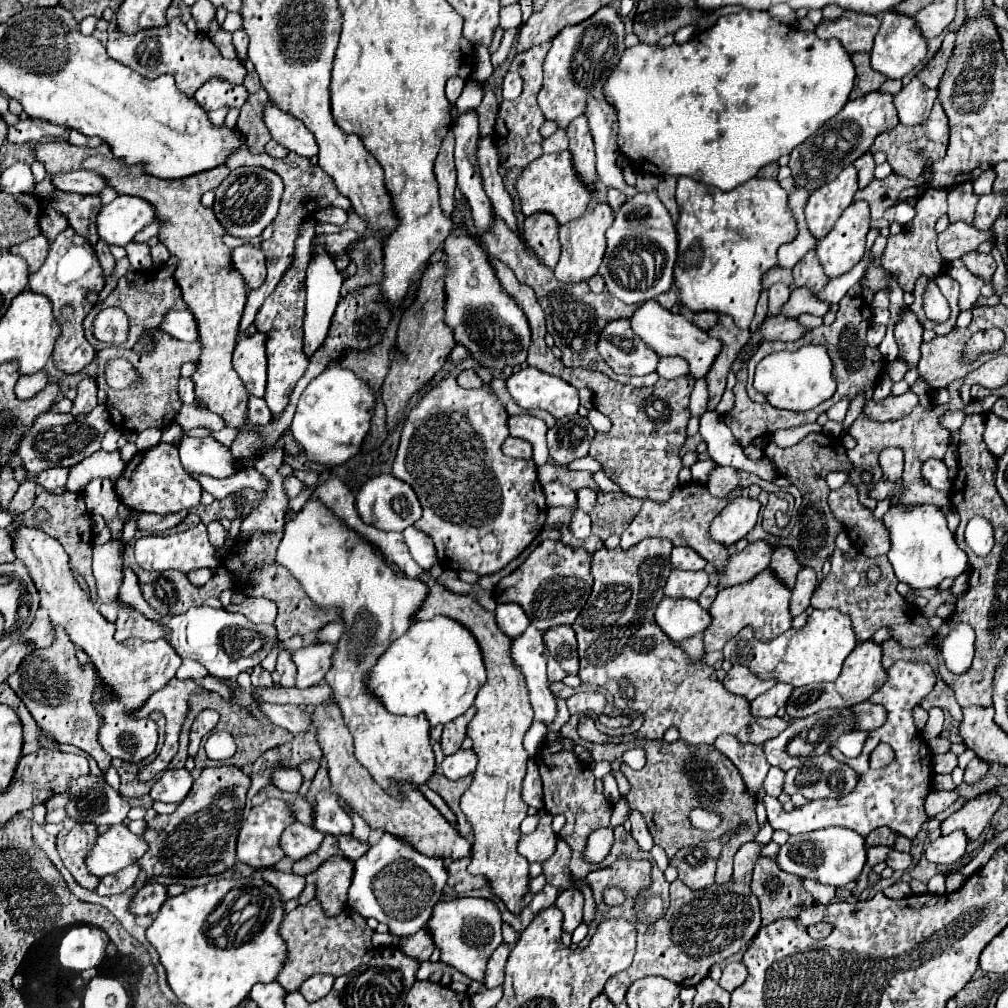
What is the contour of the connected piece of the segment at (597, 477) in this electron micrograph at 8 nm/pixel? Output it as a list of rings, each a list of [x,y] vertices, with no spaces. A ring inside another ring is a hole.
[[[602,470],[595,472],[593,478],[603,492],[622,492],[619,486],[607,478]]]

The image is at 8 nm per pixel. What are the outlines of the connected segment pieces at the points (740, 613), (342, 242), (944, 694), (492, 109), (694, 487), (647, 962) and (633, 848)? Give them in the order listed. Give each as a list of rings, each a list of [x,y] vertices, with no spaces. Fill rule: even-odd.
[[[769,570],[759,572],[757,578],[749,580],[749,584],[735,584],[733,588],[719,590],[715,602],[709,608],[713,624],[705,630],[705,650],[707,652],[723,650],[731,636],[735,636],[745,626],[751,626],[755,638],[759,640],[771,640],[779,636],[781,632],[789,630],[793,622],[793,616],[789,612],[789,600],[791,588],[785,588],[785,584],[781,584],[781,580],[777,580]]]
[[[341,230],[341,232],[337,232],[337,234],[315,236],[311,248],[317,248],[317,244],[321,244],[332,257],[338,271],[342,273],[350,263],[345,254],[345,248],[347,248],[347,244],[355,242],[357,238],[359,238],[359,234],[355,234],[353,230]]]
[[[937,682],[935,686],[935,700],[927,700],[927,704],[921,704],[925,710],[933,708],[933,706],[939,706],[943,710],[947,710],[955,720],[961,720],[961,706],[957,704],[955,696],[953,696],[953,690],[947,688],[945,682]]]
[[[485,86],[485,98],[483,102],[477,106],[477,114],[479,114],[479,134],[481,136],[491,136],[493,134],[493,126],[495,126],[495,116],[497,116],[497,98],[493,96],[493,92]]]
[[[691,482],[691,484],[679,484],[673,494],[671,500],[665,504],[657,504],[653,500],[645,500],[639,514],[633,518],[633,522],[627,526],[627,530],[621,534],[621,550],[629,550],[631,546],[635,546],[637,542],[641,542],[643,538],[651,538],[651,536],[659,536],[659,538],[667,538],[673,542],[673,546],[689,546],[693,548],[701,558],[705,558],[715,572],[721,572],[721,568],[725,568],[725,564],[729,562],[729,550],[725,544],[721,542],[713,542],[711,534],[709,534],[709,526],[713,522],[713,518],[735,498],[739,498],[743,492],[741,486],[733,488],[729,492],[727,498],[715,498],[711,496],[711,492],[707,490],[705,484],[699,482]]]
[[[751,842],[751,846],[743,844],[735,854],[735,866],[733,866],[733,878],[727,884],[719,886],[713,884],[705,890],[689,890],[681,880],[671,882],[671,906],[663,914],[661,920],[657,920],[651,926],[637,924],[637,950],[633,964],[625,968],[623,972],[615,974],[605,984],[605,994],[609,1000],[619,1006],[623,1002],[625,990],[631,982],[643,978],[643,976],[663,976],[667,980],[673,980],[681,986],[695,986],[699,980],[703,980],[713,964],[723,962],[725,958],[733,956],[741,948],[745,948],[751,938],[757,934],[761,926],[759,916],[759,902],[749,890],[751,882],[751,870],[757,862],[757,856],[761,856],[761,850],[765,844]]]
[[[615,826],[613,834],[615,834],[613,848],[611,848],[611,854],[601,862],[603,866],[609,866],[619,854],[635,854],[635,858],[649,858],[651,860],[651,854],[649,852],[641,852],[639,844],[631,836],[631,832],[627,832],[623,826]]]

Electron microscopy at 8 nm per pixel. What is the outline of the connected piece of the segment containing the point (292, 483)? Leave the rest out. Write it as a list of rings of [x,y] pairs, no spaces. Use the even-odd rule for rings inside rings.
[[[287,476],[285,478],[285,494],[287,494],[287,498],[295,498],[297,494],[301,494],[305,490],[305,484],[303,482],[299,482],[297,478],[293,478],[293,476]]]

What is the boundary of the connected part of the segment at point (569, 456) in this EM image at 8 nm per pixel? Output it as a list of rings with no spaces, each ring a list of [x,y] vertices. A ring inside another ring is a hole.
[[[579,414],[565,416],[557,420],[553,428],[547,430],[549,456],[557,464],[567,466],[577,458],[587,456],[593,438],[595,438],[595,428],[589,424],[587,418]]]

